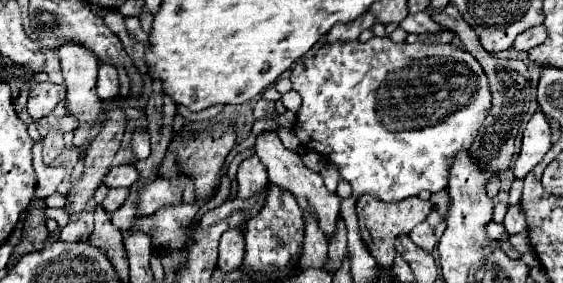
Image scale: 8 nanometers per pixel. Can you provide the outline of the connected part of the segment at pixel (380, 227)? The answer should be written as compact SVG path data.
M363 195L361 199L357 199L357 219L359 219L359 231L363 241L367 243L369 253L375 257L375 261L381 267L391 267L393 265L393 257L395 257L395 237L411 233L411 229L425 221L427 213L433 209L431 201L421 201L419 197L407 197L401 201L393 201L393 203L385 203L373 195Z

